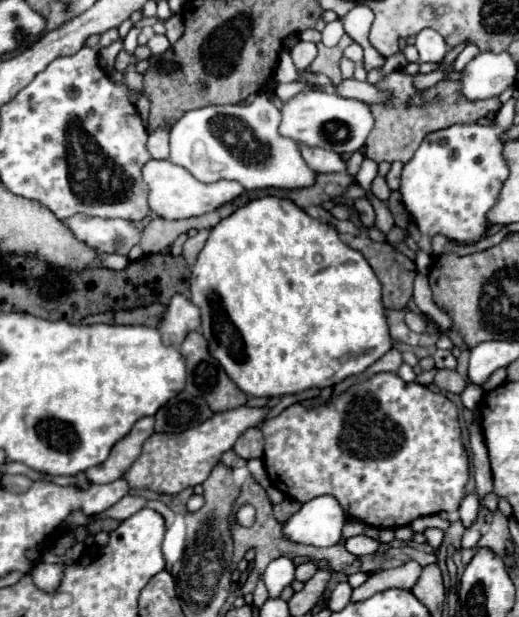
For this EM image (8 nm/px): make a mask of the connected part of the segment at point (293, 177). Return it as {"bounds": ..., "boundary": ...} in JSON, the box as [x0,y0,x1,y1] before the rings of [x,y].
{"bounds":[170,92,316,190],"boundary":[[[264,92],[256,94],[252,104],[206,106],[190,110],[174,124],[170,132],[170,160],[184,166],[204,184],[224,178],[240,182],[244,190],[310,188],[314,186],[316,172],[306,166],[298,144],[292,138],[282,138],[282,134],[278,134],[280,122],[282,112]]]}

